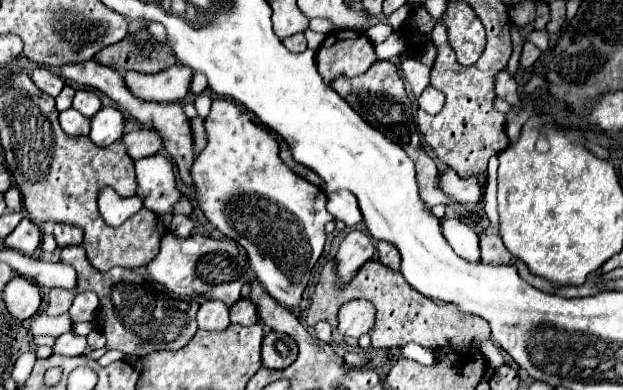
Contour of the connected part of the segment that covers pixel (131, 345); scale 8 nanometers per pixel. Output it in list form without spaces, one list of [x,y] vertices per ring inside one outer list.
[[[68,245],[62,249],[62,263],[68,263],[78,273],[78,287],[76,289],[52,289],[46,315],[64,315],[68,313],[68,307],[72,305],[72,299],[80,291],[94,291],[100,297],[100,309],[104,309],[106,323],[102,331],[106,333],[108,325],[108,349],[118,349],[124,355],[138,355],[144,357],[152,351],[176,351],[182,349],[196,333],[196,301],[182,301],[166,297],[164,293],[158,293],[152,289],[152,285],[138,275],[132,269],[114,267],[106,273],[96,271],[90,261],[86,259],[84,249],[78,245]]]

